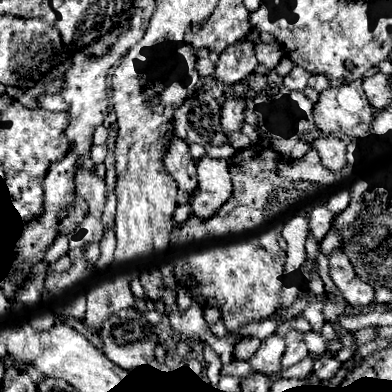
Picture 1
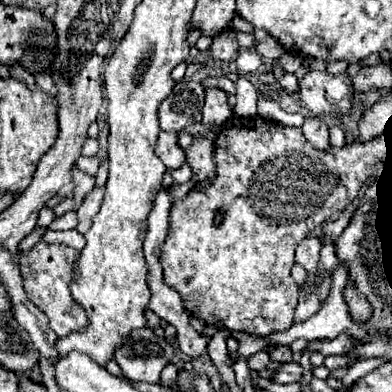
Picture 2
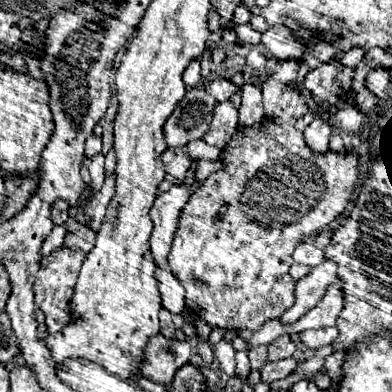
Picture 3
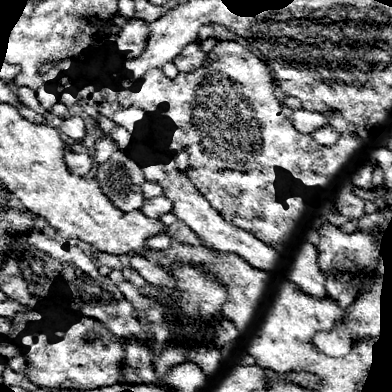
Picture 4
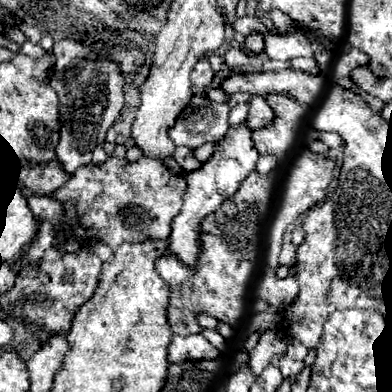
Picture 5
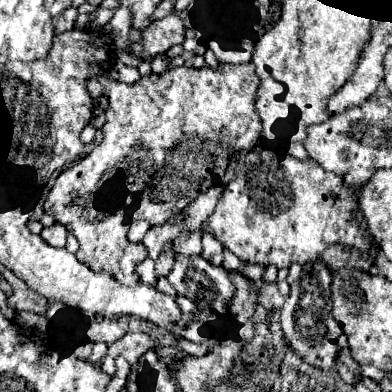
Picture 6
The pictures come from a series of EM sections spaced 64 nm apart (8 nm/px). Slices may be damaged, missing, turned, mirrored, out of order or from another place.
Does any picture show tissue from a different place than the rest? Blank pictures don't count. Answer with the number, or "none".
none

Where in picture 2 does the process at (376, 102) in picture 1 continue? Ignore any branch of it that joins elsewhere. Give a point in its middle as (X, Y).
(380, 77)

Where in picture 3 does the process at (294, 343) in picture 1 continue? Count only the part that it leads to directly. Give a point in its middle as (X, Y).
(271, 372)

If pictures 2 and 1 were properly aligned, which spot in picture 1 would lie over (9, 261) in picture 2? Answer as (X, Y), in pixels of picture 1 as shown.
(32, 289)

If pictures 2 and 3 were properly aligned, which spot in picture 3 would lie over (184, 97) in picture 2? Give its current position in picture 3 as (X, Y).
(194, 108)

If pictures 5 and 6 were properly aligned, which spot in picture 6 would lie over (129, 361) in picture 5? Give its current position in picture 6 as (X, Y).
(299, 46)

